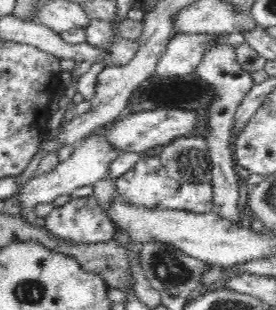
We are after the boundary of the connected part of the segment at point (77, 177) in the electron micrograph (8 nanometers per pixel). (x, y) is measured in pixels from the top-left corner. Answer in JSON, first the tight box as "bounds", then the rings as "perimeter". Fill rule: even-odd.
{"bounds":[16,128,122,216],"perimeter":[[[99,128],[92,131],[92,134],[78,147],[74,147],[75,151],[70,158],[60,164],[49,173],[36,175],[30,179],[22,189],[17,191],[16,198],[20,202],[20,206],[24,208],[24,216],[27,212],[32,212],[39,204],[53,203],[60,196],[71,194],[78,188],[84,186],[94,186],[101,179],[108,177],[110,164],[122,152],[114,150],[106,140],[104,140],[104,132],[106,128]]]}

